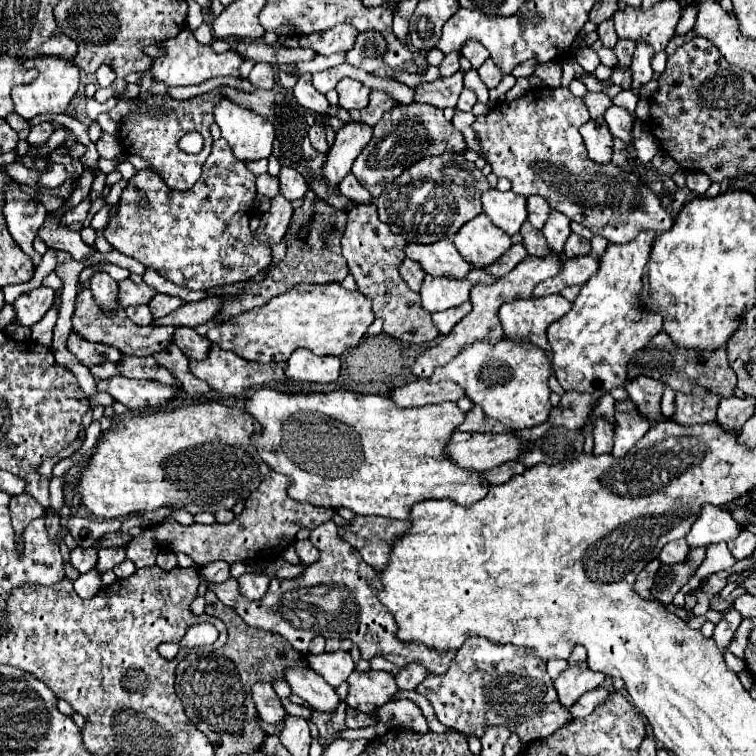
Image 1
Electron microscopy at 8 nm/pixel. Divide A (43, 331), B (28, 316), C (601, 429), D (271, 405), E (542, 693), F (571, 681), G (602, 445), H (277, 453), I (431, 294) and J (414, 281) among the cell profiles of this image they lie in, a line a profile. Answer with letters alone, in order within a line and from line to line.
A
B
C G
D H
E
F
I
J

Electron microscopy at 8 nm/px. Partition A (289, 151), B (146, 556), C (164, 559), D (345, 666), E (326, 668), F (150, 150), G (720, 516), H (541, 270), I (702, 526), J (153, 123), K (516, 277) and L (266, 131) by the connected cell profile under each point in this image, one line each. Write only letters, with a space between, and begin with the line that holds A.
A
B
C
D E
F J
G I
H K
L

